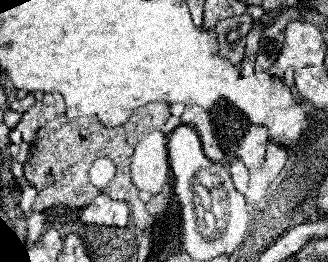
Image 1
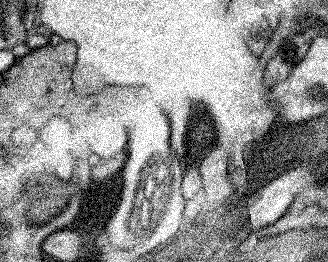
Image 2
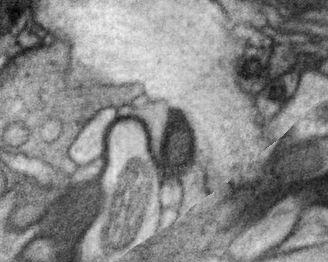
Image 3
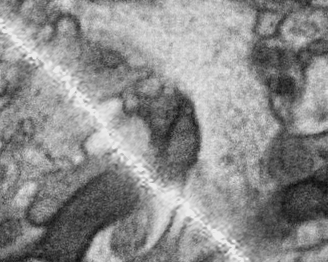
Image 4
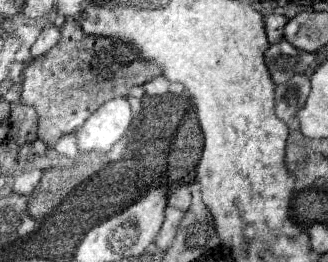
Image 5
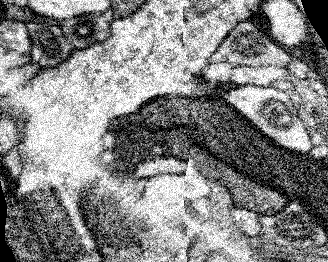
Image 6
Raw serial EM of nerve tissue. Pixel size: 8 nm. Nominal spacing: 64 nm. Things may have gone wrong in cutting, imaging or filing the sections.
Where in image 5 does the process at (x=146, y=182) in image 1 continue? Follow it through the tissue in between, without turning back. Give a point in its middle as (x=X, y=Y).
(x=104, y=128)

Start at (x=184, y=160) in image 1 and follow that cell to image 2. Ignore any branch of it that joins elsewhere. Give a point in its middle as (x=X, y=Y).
(x=151, y=206)

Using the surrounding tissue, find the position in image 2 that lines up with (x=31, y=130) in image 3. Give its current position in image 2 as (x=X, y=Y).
(x=40, y=130)

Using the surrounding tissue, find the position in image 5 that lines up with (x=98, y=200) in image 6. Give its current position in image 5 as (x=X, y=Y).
(x=141, y=44)

